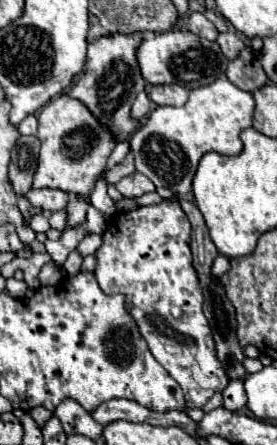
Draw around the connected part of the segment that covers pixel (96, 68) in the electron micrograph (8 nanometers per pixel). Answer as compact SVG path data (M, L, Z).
M132 32L132 34L110 34L102 36L96 42L88 44L88 58L82 70L82 76L78 76L78 82L68 92L70 96L76 96L78 100L84 100L88 108L92 108L92 114L98 120L104 120L108 128L116 128L118 142L126 140L136 130L136 120L130 118L130 106L138 92L144 90L146 80L142 78L136 52L142 42L144 32Z

